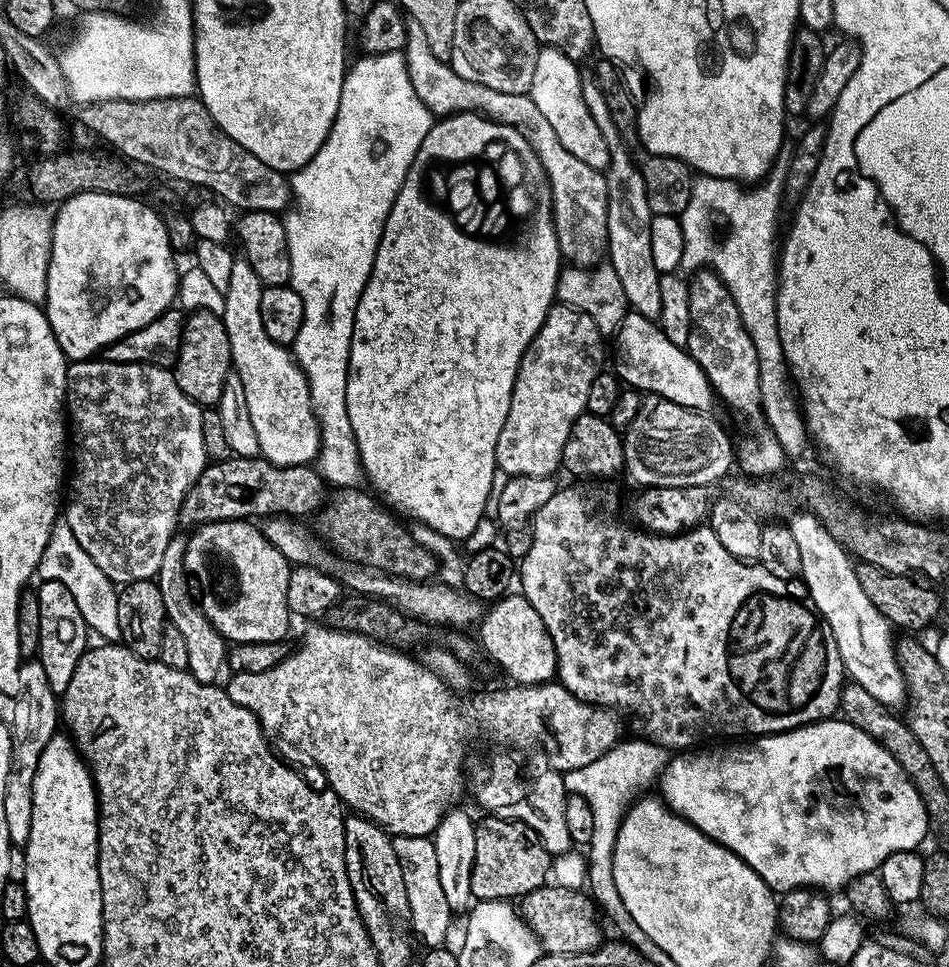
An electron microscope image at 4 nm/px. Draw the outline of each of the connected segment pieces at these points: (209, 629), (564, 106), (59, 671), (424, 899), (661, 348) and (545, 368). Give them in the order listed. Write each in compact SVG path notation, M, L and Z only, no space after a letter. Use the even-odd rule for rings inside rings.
M183 535L173 536L170 546L166 546L166 554L162 554L162 566L158 573L158 583L162 590L162 602L166 606L168 623L178 626L182 638L186 638L186 651L190 662L187 672L198 682L210 684L219 681L220 668L226 664L226 641L218 630L202 614L200 605L192 591L188 587L188 574L184 570L184 555L186 554L186 540Z
M541 47L530 64L530 95L534 106L538 106L546 122L550 122L554 134L558 134L562 146L566 146L566 150L570 150L574 158L586 162L586 166L604 170L609 161L608 143L606 138L602 138L602 130L598 130L598 122L594 122L590 110L586 110L586 98L582 94L584 80L576 68L579 68L577 61L566 58L566 54L553 48Z
M43 581L35 589L40 607L40 650L38 659L42 670L46 670L46 678L50 682L50 690L63 694L66 686L70 686L70 678L74 678L74 666L82 658L82 654L90 647L90 631L83 621L70 590L58 581Z
M398 836L392 841L394 854L402 862L402 878L406 882L406 898L410 901L410 928L415 939L424 943L425 949L439 948L448 936L454 912L446 902L438 875L437 851L427 836ZM420 939L420 940L419 940Z
M629 311L620 324L618 339L620 339L618 375L627 387L635 388L641 394L661 396L670 402L678 402L678 406L687 408L696 408L698 404L696 400L713 399L714 393L702 366L698 366L698 362L694 362L694 358L685 349L674 346L674 342L670 342L670 338L666 338L666 334L660 329L657 321L647 320L642 314Z
M553 303L552 309L546 314L546 322L542 322L538 334L534 334L530 346L522 354L522 362L518 366L518 374L510 398L510 414L506 414L506 422L498 434L498 442L496 443L497 469L504 471L508 477L552 476L555 473L555 468L559 469L561 467L562 446L566 446L566 438L570 438L570 426L574 426L574 422L579 416L585 415L586 397L590 394L590 386L594 383L594 378L598 378L598 374L605 367L604 344L606 344L606 338L600 333L598 326L594 326L594 318L590 318L590 314L582 314L576 308L571 308L569 304Z

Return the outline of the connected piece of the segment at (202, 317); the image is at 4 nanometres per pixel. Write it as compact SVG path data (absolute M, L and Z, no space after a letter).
M206 309L188 312L184 322L182 346L174 365L174 375L182 394L201 406L219 405L222 386L233 372L230 338L226 334L222 316Z

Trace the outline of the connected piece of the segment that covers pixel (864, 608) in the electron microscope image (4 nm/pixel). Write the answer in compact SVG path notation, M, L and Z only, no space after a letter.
M797 511L791 517L788 529L790 534L794 534L802 557L799 579L804 581L810 598L814 598L814 606L818 606L822 618L830 626L834 642L838 642L838 654L842 654L845 673L852 682L862 686L885 706L891 710L898 709L899 704L903 700L905 703L908 696L908 683L900 669L900 659L896 657L894 635L892 636L894 628L880 613L878 606L866 598L862 582L858 582L853 557L832 537L830 530L822 526L813 512Z

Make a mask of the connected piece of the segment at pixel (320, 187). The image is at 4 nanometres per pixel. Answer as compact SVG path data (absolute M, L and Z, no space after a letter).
M404 52L365 55L363 59L364 101L360 104L360 116L353 118L353 128L332 128L318 154L314 154L306 166L291 173L294 207L283 217L292 267L290 287L301 296L304 311L301 328L290 348L308 380L310 402L320 423L320 453L316 455L314 467L324 483L333 489L354 488L362 480L360 451L350 426L350 414L346 410L346 382L354 314L362 290L372 273L378 242L382 238L386 218L394 206L394 198L434 123L432 111L422 106L422 98L418 98L418 94L414 94L414 86L410 86Z

